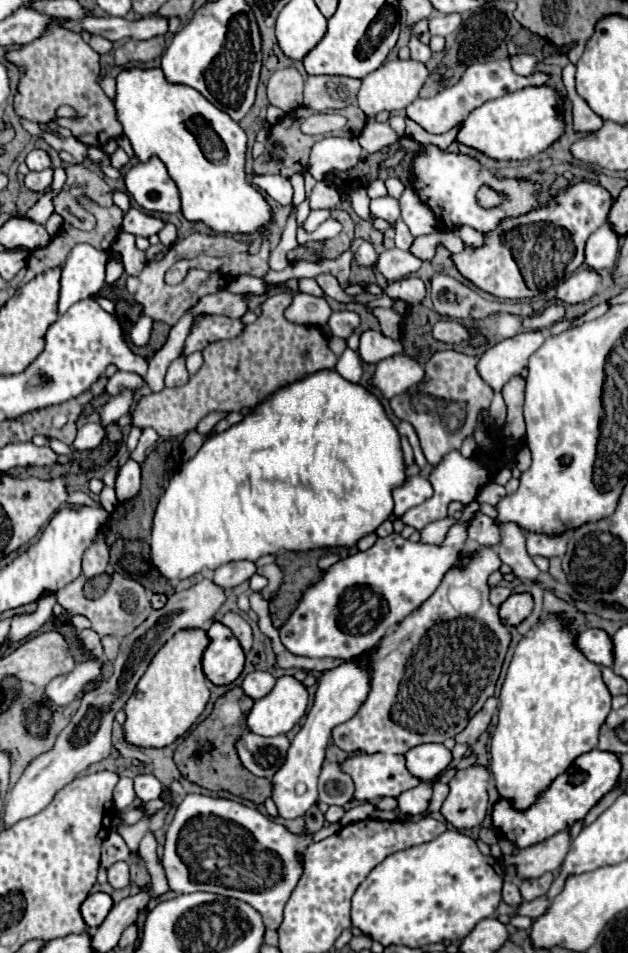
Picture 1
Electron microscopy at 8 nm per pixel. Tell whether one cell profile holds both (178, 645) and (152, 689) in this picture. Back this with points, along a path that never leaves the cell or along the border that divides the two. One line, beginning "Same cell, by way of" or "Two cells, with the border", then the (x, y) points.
Same cell, by way of (164, 667)

